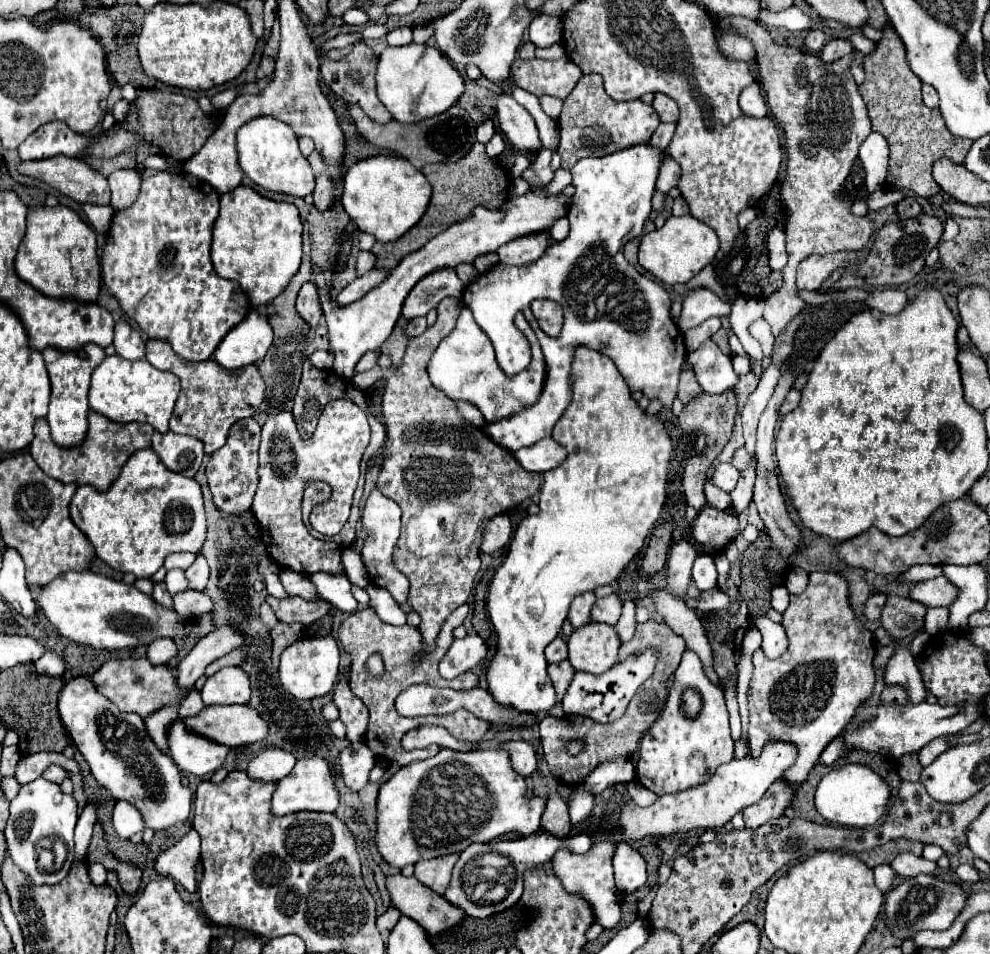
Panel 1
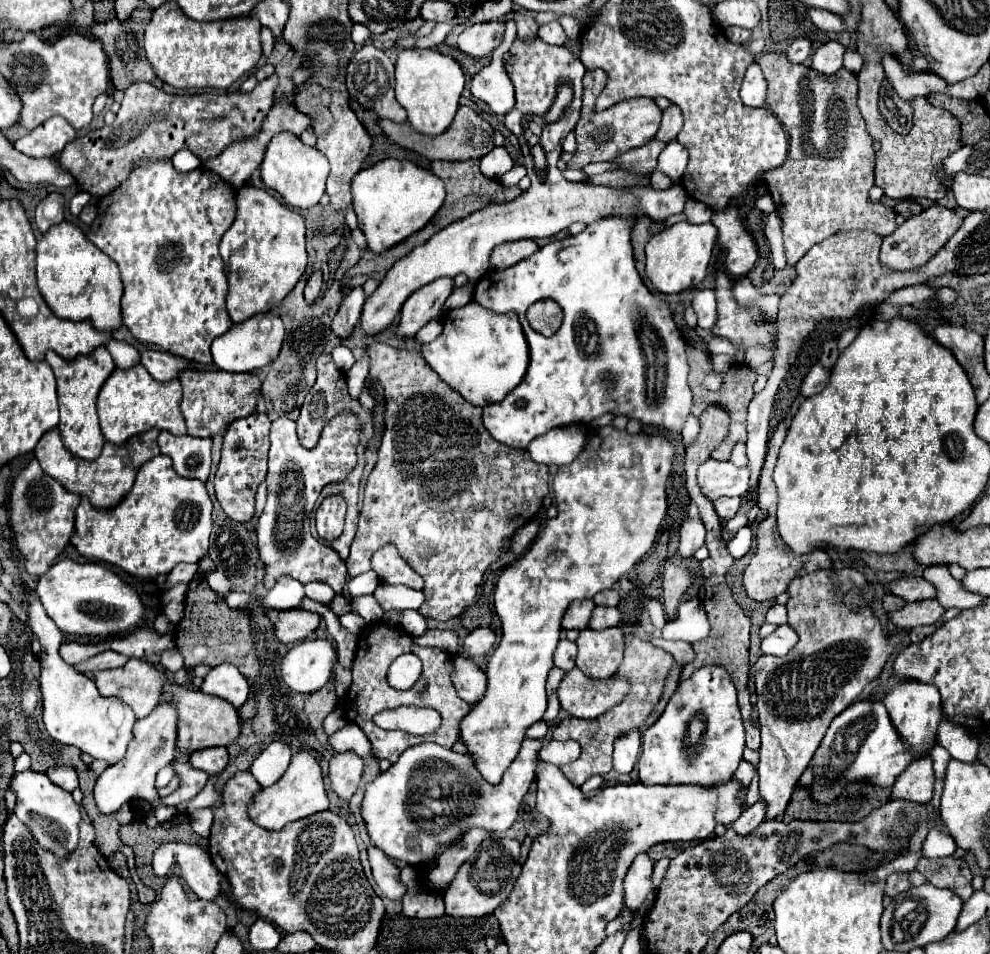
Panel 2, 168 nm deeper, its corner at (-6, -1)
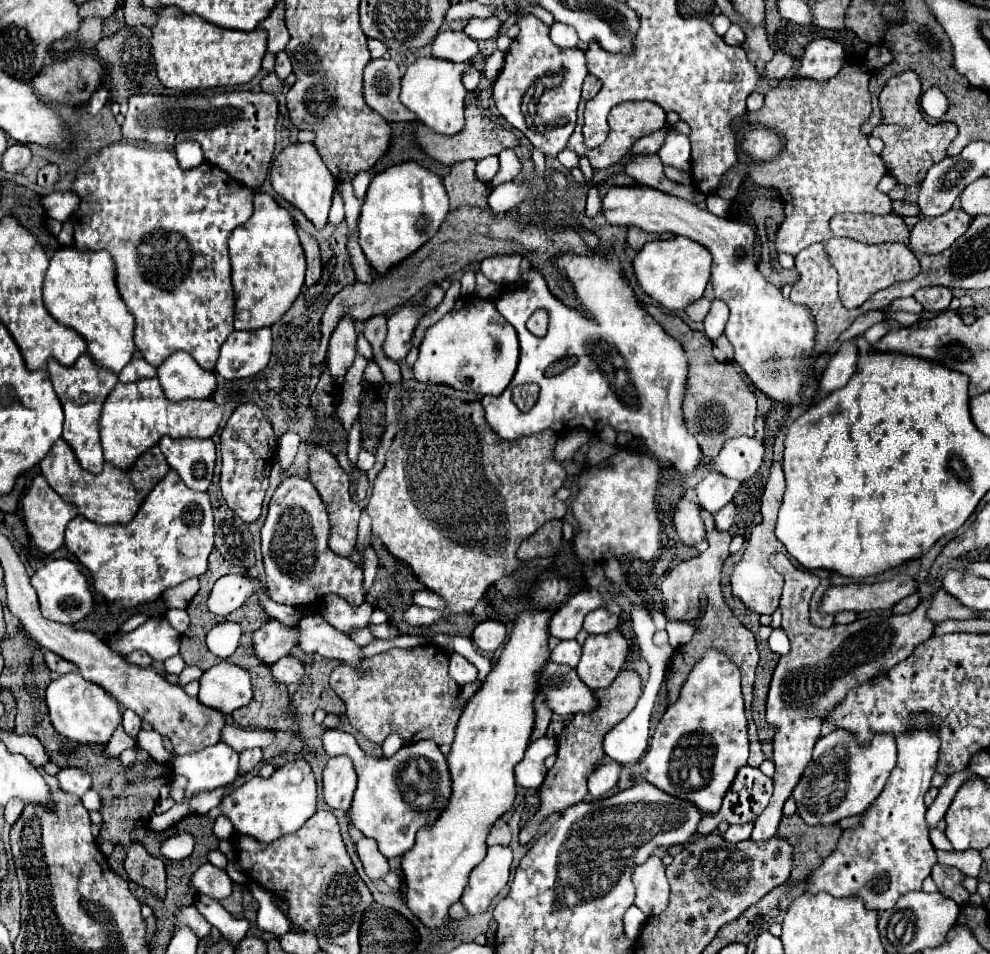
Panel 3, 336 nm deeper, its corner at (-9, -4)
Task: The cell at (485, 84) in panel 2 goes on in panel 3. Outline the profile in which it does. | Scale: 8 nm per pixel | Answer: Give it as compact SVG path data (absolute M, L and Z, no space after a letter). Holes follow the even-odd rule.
M468 65L464 75L462 75L462 83L468 91L474 91L478 87L478 81L480 81L480 71L474 67L474 65Z

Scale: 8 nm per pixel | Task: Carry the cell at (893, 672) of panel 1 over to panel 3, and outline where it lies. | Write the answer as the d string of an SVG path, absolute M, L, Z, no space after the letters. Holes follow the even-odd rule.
M918 715L922 729L912 729L898 737L898 763L878 799L866 809L860 823L842 831L836 849L824 863L808 875L808 893L826 891L834 897L858 897L868 909L886 911L896 905L900 895L920 891L922 881L936 865L936 849L928 839L924 793L936 769L940 739L932 733L928 715Z

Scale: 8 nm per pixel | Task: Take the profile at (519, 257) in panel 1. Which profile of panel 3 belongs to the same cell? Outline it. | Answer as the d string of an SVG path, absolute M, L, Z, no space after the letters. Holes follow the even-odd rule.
M496 255L482 261L480 271L494 283L510 285L520 275L520 255Z

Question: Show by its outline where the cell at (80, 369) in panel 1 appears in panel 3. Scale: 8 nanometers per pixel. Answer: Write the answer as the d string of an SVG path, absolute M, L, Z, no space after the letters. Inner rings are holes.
M86 353L80 355L72 367L64 367L64 365L56 363L56 359L48 359L48 373L50 373L50 381L54 385L54 391L60 399L64 415L66 415L62 439L72 447L72 451L78 457L78 463L86 471L100 473L102 465L104 465L102 445L100 445L100 413L102 413L102 405L104 405L108 393L118 383L118 375L96 365L96 361Z

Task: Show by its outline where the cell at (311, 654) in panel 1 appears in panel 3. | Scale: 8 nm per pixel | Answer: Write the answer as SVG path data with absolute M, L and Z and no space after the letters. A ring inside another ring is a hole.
M286 655L280 661L272 663L270 671L272 671L274 683L282 683L282 685L300 683L304 679L304 665L292 655Z

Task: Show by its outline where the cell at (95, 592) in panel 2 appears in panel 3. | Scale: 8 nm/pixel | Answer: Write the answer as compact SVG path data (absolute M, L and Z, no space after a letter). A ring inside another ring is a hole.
M68 559L48 561L46 565L42 565L40 569L36 569L32 573L30 583L38 593L38 603L40 603L42 615L50 621L74 625L80 619L84 619L88 613L94 611L94 601L92 601L92 593L90 593L90 587L88 587L88 579Z

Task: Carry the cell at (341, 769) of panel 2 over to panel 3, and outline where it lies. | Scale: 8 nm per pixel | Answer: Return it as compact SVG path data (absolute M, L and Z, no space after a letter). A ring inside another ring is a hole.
M332 757L324 769L322 799L332 809L350 809L356 789L356 771L348 757Z

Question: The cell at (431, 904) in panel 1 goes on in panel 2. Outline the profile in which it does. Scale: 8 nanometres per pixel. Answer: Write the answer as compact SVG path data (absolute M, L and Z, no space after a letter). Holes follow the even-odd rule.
M375 846L369 848L369 862L371 862L373 878L375 878L377 886L381 888L381 892L391 900L401 900L407 892L405 884L399 878L401 870Z

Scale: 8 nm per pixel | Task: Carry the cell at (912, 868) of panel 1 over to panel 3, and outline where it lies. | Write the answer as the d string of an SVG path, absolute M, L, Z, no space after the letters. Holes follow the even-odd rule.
M934 865L932 869L932 879L938 885L938 891L950 899L954 899L958 905L966 905L970 893L960 885L964 873L954 869L954 867L944 867L944 865Z

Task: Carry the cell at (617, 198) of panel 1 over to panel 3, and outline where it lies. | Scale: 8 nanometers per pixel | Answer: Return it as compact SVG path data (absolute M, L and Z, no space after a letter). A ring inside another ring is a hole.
M594 253L590 257L560 255L556 263L568 275L568 279L576 289L576 297L580 299L584 309L594 315L594 319L588 319L584 313L570 309L556 299L546 287L544 277L536 269L528 269L524 273L526 283L522 287L504 287L494 303L500 315L510 325L514 325L518 333L520 361L518 361L516 375L512 383L506 387L506 391L498 397L482 399L488 423L502 439L512 439L512 441L544 429L564 433L582 427L594 433L600 431L600 427L608 425L616 431L630 431L634 437L640 437L646 443L652 457L660 461L668 461L680 473L692 473L698 467L698 463L704 459L704 455L698 441L688 433L682 417L682 399L684 399L686 375L688 375L688 359L682 345L676 339L668 337L668 333L646 311L642 311L632 287L628 285L628 281L620 271L618 259L612 253ZM538 309L548 311L548 333L544 337L536 337L526 329L526 321ZM566 359L576 359L576 363L556 375L544 373L550 365ZM524 383L540 385L540 397L530 411L518 411L516 405L512 403L512 387Z

